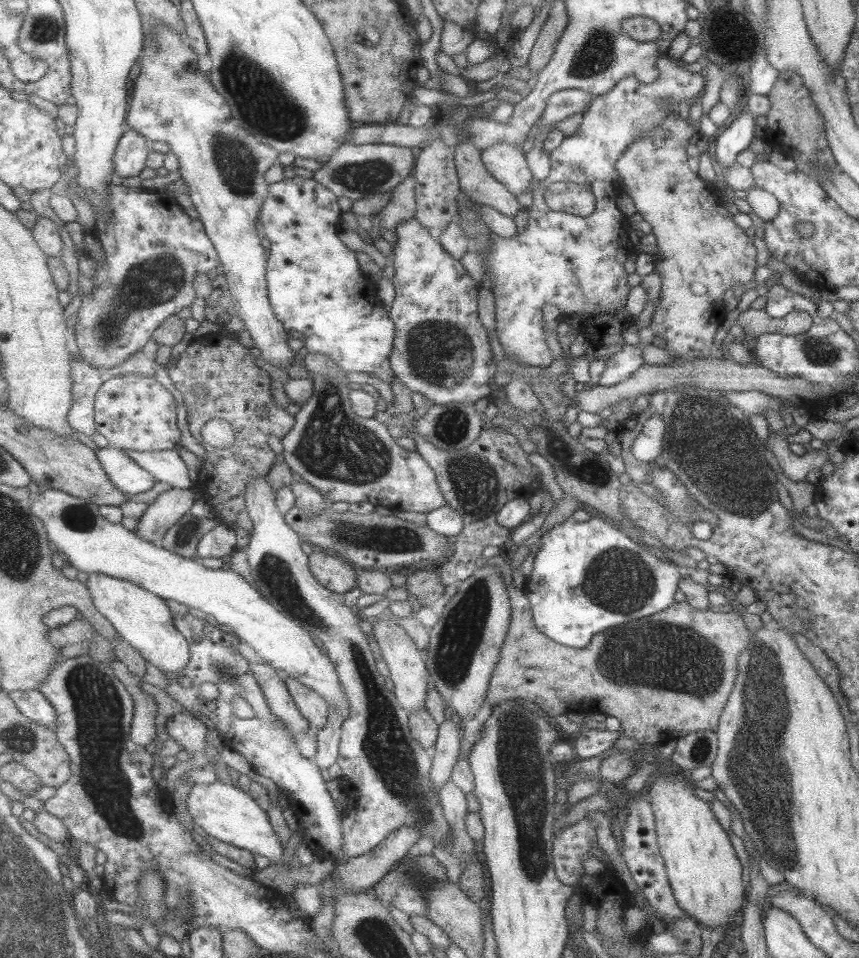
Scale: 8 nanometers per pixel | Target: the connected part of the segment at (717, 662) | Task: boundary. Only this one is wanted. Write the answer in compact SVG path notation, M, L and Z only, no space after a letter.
M495 556L495 558L487 558L485 560L491 566L496 567L503 575L504 584L512 601L512 621L510 624L509 635L507 635L507 641L501 649L501 658L499 658L497 667L495 668L493 678L489 687L489 693L487 693L487 703L490 706L497 706L501 702L507 702L507 700L513 700L516 698L522 698L530 702L534 702L548 715L553 717L559 716L559 714L566 714L569 710L577 713L593 713L599 712L604 715L611 715L617 717L621 724L621 733L629 738L634 738L636 742L641 744L659 744L659 740L679 739L687 734L691 734L695 731L714 731L718 725L718 718L724 709L725 702L727 702L729 693L734 685L734 680L737 675L737 660L739 653L747 648L749 644L750 633L743 623L742 615L732 611L724 612L712 612L709 609L697 610L689 607L686 602L675 603L673 602L665 610L656 612L643 618L629 620L627 624L617 624L611 632L607 629L607 632L603 630L603 634L599 632L599 636L595 636L595 640L591 640L591 644L587 644L583 648L571 648L564 644L559 644L556 640L553 640L547 633L544 633L542 629L539 629L535 619L534 612L532 611L532 603L530 597L525 594L524 590L517 588L515 582L513 582L513 568L511 564L503 558L503 556Z

